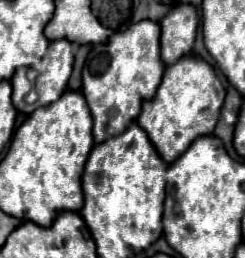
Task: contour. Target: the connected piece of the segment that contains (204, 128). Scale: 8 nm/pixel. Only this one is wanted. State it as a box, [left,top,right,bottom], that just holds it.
[137,55,225,163]

